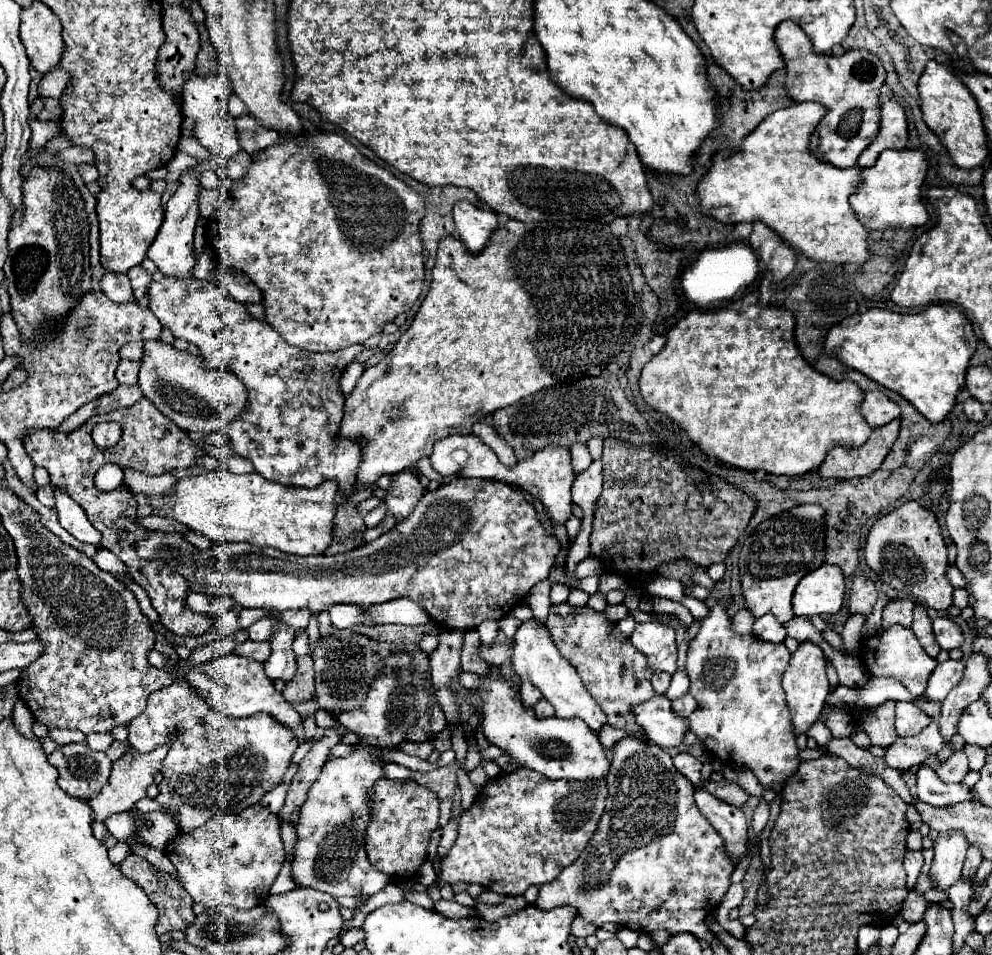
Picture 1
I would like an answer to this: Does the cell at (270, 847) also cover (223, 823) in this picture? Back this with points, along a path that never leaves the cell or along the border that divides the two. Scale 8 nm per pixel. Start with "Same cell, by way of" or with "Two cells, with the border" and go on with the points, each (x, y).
Same cell, by way of (248, 843)

